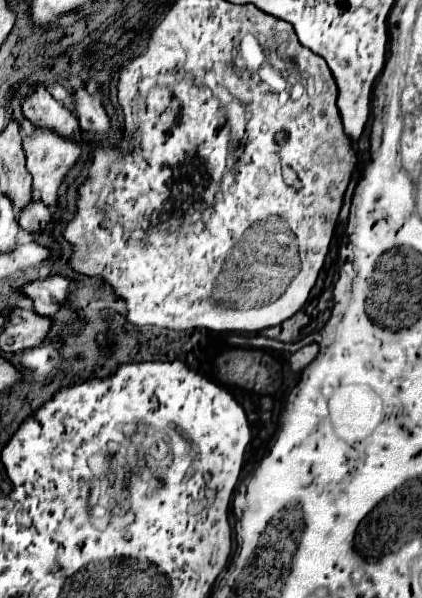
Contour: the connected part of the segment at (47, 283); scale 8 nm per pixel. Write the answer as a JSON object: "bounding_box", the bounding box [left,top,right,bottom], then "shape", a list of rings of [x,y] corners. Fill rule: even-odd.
{"bounding_box":[20,276,72,316],"shape":[[[48,276],[44,280],[28,282],[20,288],[24,296],[28,296],[34,302],[34,312],[40,316],[52,316],[60,310],[62,302],[66,300],[68,286],[72,280],[62,276]]]}

